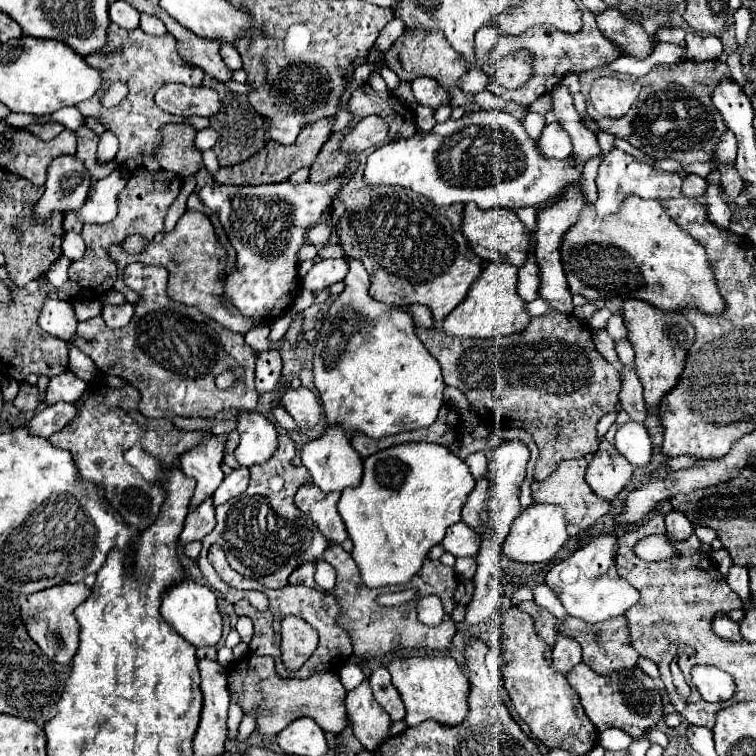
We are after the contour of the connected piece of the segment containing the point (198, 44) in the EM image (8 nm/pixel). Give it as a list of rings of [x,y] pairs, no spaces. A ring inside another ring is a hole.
[[[173,21],[167,23],[167,29],[177,37],[177,49],[183,61],[203,69],[207,75],[219,81],[231,81],[231,69],[225,67],[219,55],[219,43],[213,43],[211,39],[197,39],[193,31],[185,31],[185,27]]]

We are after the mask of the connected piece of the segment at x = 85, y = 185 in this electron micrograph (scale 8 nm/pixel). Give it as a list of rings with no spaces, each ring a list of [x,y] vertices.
[[[61,155],[53,159],[47,171],[45,193],[35,203],[27,221],[49,223],[53,213],[61,213],[65,217],[71,211],[79,211],[85,203],[89,187],[91,177],[75,155]]]

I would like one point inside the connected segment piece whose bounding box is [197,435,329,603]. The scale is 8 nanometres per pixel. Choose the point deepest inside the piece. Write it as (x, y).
(278, 544)

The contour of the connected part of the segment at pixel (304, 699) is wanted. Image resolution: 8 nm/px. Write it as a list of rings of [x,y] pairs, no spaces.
[[[247,653],[243,659],[233,661],[227,667],[227,689],[243,713],[257,713],[257,731],[263,735],[277,735],[297,717],[311,717],[323,731],[339,735],[347,727],[345,715],[345,689],[335,673],[317,673],[309,679],[281,679],[275,673],[271,657],[259,657]]]

